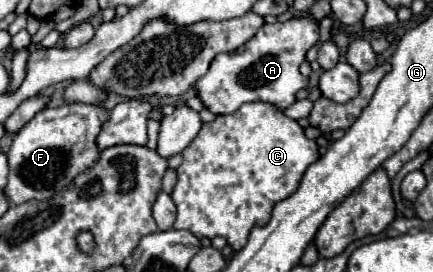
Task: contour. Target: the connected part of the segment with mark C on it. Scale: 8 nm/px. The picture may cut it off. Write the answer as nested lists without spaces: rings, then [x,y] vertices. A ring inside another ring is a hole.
[[[248,102],[236,112],[216,116],[212,122],[202,124],[198,136],[182,152],[182,164],[178,168],[178,182],[172,192],[172,200],[178,208],[174,222],[176,230],[188,230],[196,238],[222,236],[238,252],[254,226],[264,226],[270,220],[276,202],[294,194],[306,168],[318,160],[318,146],[304,136],[302,126],[266,102]]]

